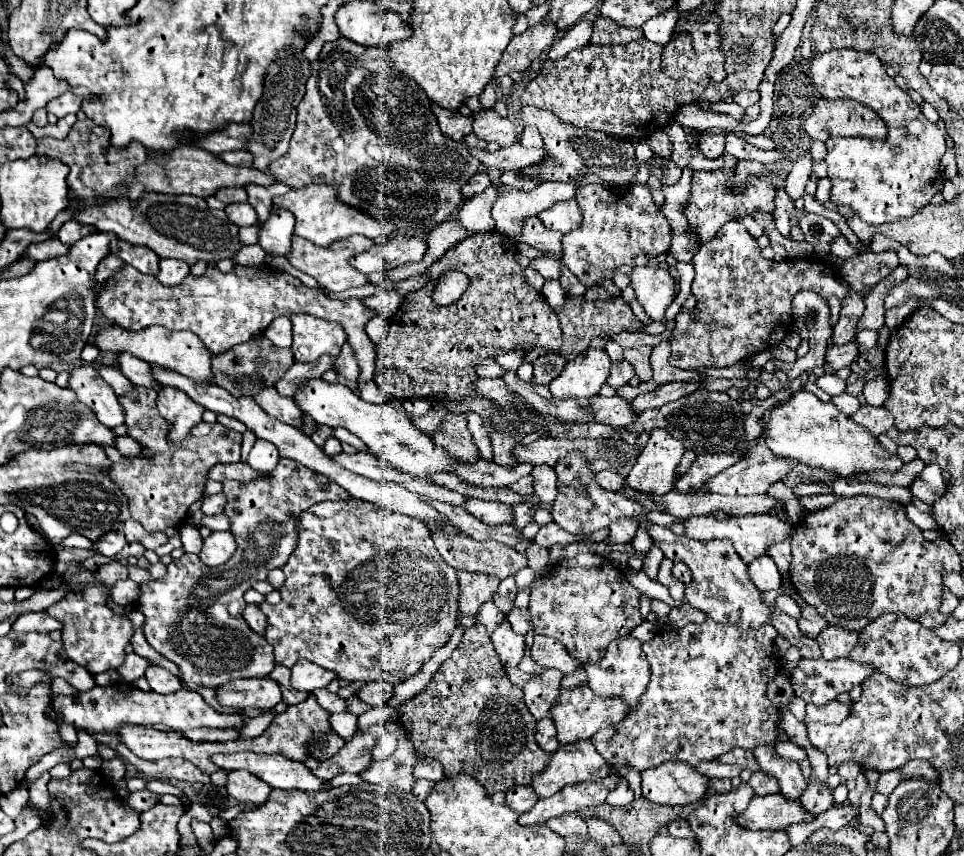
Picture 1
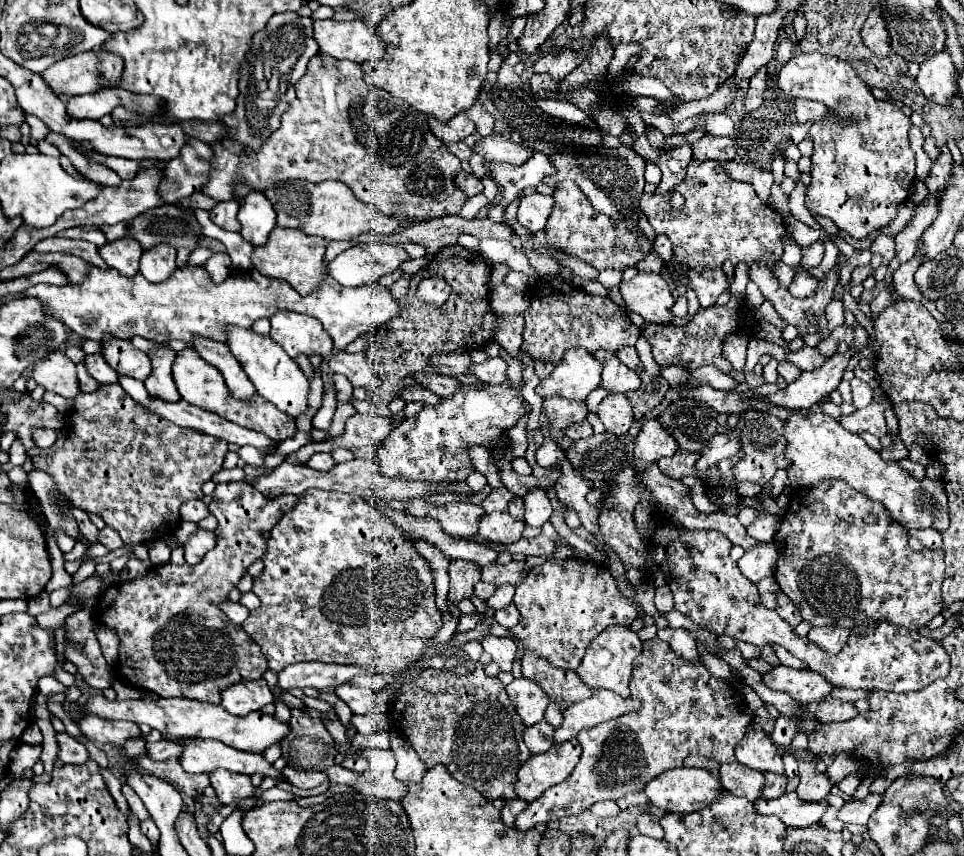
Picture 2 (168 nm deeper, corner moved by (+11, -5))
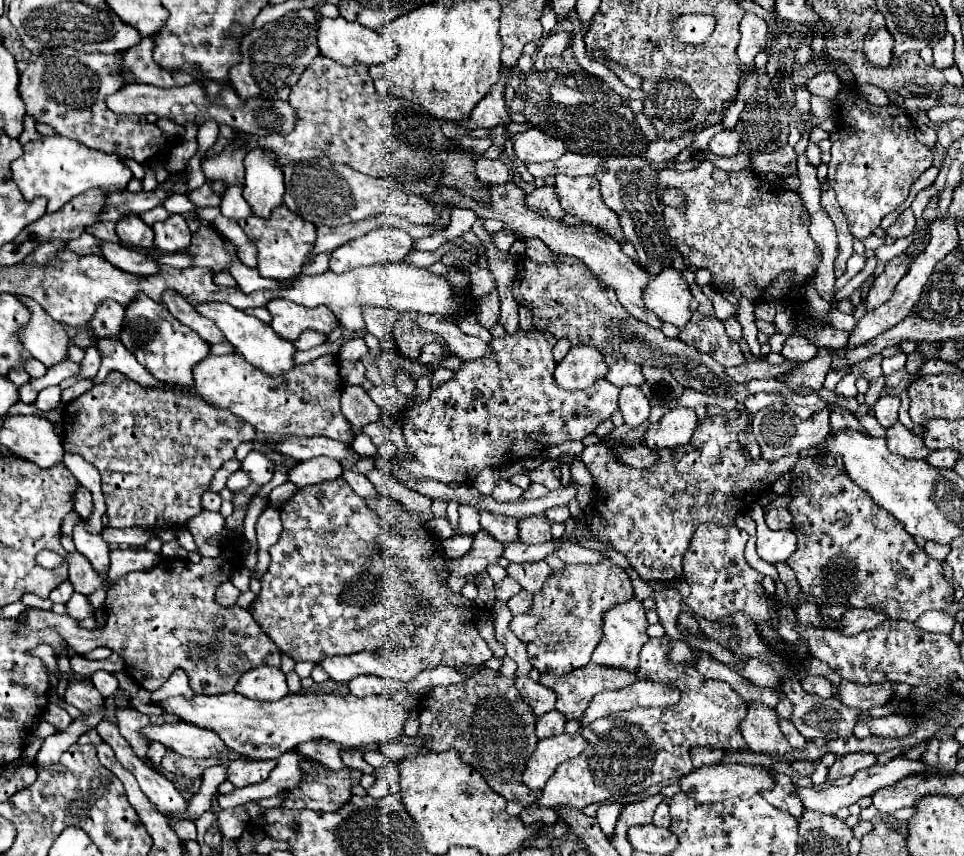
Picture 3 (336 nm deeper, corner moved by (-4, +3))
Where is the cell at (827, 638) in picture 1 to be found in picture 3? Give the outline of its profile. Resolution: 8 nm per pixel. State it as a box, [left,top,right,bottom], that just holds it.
[840,608,882,636]

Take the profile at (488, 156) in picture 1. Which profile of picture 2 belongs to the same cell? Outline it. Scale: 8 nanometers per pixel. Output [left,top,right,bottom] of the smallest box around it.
[487,152,555,222]

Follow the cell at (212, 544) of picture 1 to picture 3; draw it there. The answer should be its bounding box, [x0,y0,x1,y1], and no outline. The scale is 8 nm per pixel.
[188,510,224,556]

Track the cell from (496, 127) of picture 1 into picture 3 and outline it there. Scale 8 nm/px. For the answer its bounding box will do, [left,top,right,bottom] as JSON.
[512,126,566,164]

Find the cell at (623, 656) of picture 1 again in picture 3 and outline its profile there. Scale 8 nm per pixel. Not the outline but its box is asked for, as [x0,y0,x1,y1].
[592,600,648,672]

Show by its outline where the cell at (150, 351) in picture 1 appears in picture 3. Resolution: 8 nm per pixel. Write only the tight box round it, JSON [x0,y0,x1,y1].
[194,354,348,466]

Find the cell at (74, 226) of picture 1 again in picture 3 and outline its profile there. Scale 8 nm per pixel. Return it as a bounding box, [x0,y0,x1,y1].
[86,222,118,242]

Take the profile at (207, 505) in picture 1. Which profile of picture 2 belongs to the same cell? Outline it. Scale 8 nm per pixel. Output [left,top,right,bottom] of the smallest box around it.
[181,500,209,522]

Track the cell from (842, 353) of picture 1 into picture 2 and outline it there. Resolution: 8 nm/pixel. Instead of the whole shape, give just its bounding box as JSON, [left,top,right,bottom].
[787,346,825,370]

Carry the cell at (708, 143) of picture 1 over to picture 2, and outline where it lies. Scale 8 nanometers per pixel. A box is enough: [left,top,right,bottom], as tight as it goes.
[693,134,735,160]

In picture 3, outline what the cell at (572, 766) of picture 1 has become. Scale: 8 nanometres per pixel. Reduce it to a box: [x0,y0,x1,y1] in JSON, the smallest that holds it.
[524,732,588,790]

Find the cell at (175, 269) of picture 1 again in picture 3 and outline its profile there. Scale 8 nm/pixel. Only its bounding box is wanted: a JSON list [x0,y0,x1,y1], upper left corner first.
[152,214,190,254]

